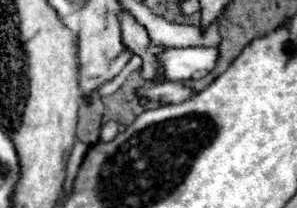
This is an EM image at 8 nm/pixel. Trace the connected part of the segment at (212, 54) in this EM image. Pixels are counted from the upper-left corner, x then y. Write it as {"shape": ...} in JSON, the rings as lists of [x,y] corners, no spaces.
{"shape":[[[218,47],[166,49],[158,55],[168,81],[188,81],[206,77],[218,63]]]}

